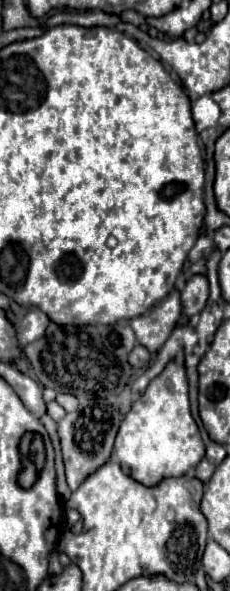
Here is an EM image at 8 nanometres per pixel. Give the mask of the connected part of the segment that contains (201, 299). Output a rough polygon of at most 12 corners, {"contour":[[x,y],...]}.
{"contour":[[195,274],[181,292],[187,316],[199,314],[209,296],[209,280]]}

